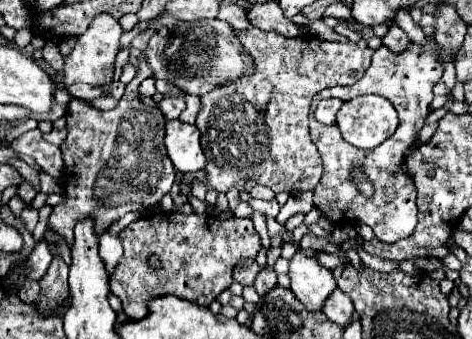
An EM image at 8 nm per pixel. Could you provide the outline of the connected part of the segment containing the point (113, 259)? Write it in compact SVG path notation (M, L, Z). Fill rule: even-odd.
M102 233L100 235L100 257L102 257L104 265L106 265L108 275L112 275L118 261L122 259L122 243L120 243L120 239L116 239L116 237L108 235L108 233Z

